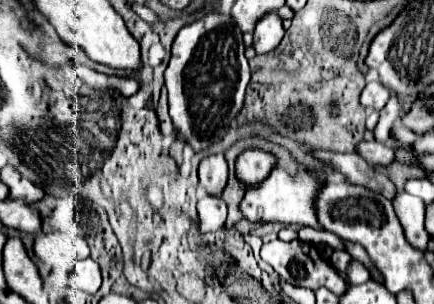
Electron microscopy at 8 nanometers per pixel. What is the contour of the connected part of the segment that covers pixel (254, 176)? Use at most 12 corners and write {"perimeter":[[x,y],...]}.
{"perimeter":[[246,150],[236,160],[238,178],[250,186],[274,168],[274,156]]}

